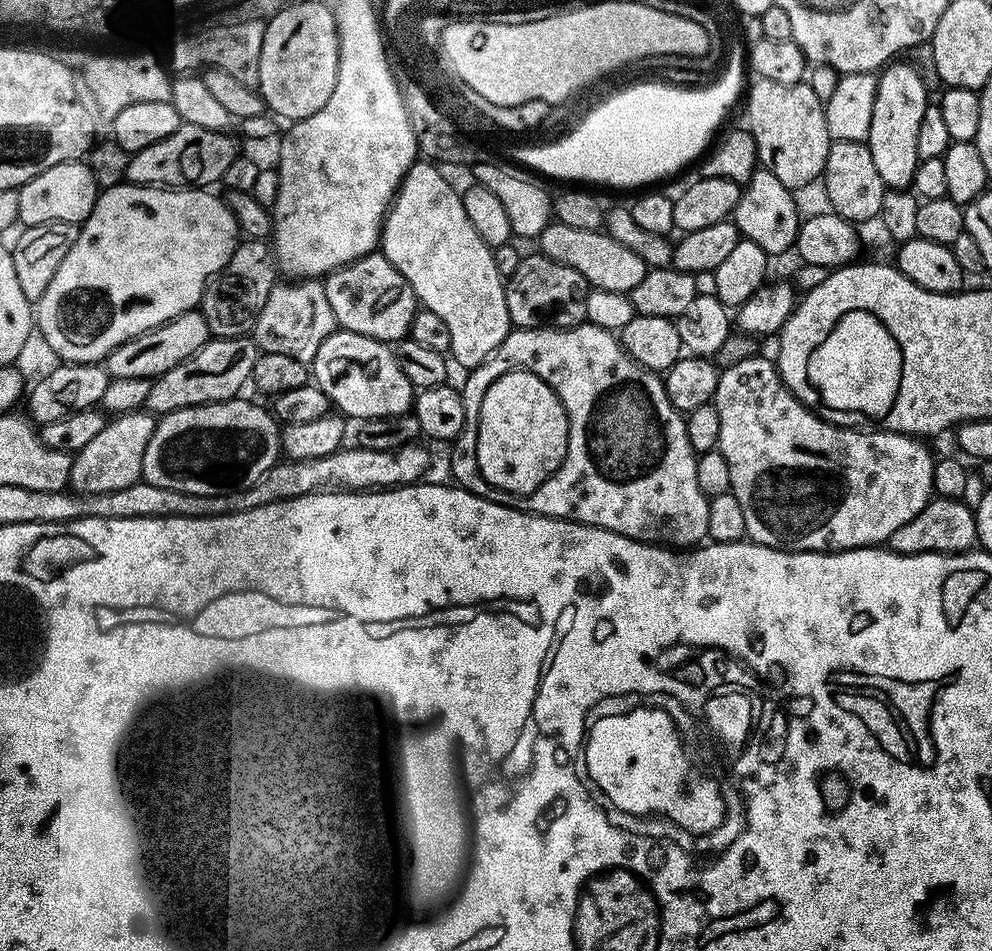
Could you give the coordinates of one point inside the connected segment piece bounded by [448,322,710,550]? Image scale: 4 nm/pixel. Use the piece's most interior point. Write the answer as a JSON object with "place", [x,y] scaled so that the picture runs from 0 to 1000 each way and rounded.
{"place":[634,492]}

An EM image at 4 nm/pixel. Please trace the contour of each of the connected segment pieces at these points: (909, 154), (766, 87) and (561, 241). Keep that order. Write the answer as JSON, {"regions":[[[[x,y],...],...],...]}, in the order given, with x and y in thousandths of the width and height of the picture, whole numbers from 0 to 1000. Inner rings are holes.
{"regions":[[[[899,65],[886,77],[883,86],[881,120],[877,124],[875,157],[881,165],[881,175],[889,183],[892,199],[918,199],[919,188],[928,166],[925,162],[925,136],[929,134],[929,120],[938,111],[931,80],[919,67]]],[[[759,83],[752,97],[754,110],[750,114],[750,122],[754,140],[762,150],[762,167],[766,177],[776,179],[788,196],[799,200],[815,198],[819,192],[826,190],[831,183],[833,166],[837,162],[837,154],[841,149],[837,137],[833,132],[833,120],[831,119],[832,106],[828,98],[820,95],[815,86],[804,88],[789,88],[788,86],[776,86],[775,84]]],[[[557,233],[546,242],[542,257],[543,264],[558,271],[558,275],[567,275],[567,280],[579,280],[579,284],[583,284],[583,288],[587,288],[587,292],[591,292],[591,297],[597,303],[636,309],[639,301],[647,297],[654,284],[647,271],[639,267],[639,263],[627,259],[627,254],[619,254],[619,250],[609,242],[579,242],[579,238]]]]}

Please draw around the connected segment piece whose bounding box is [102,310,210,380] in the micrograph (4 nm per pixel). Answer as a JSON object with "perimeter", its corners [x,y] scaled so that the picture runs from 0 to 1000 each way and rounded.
{"perimeter":[[[205,327],[184,328],[176,332],[174,336],[168,336],[163,343],[153,345],[150,349],[144,349],[123,360],[123,364],[115,367],[103,382],[112,399],[147,397],[153,400],[167,393],[167,389],[179,385],[179,381],[183,381],[189,374],[199,370],[211,355],[210,340]]]}

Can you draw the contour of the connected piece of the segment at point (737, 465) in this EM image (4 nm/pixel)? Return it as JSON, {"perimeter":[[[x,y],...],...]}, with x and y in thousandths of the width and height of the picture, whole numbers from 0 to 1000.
{"perimeter":[[[769,372],[754,374],[750,379],[733,384],[724,397],[724,410],[720,424],[724,431],[724,440],[728,443],[728,456],[724,470],[736,489],[737,517],[740,524],[744,524],[748,537],[752,540],[753,567],[759,572],[776,574],[793,580],[852,580],[858,576],[881,576],[890,573],[897,566],[897,562],[901,562],[901,557],[913,553],[913,549],[917,549],[917,545],[924,543],[935,531],[935,527],[941,525],[940,508],[944,502],[942,490],[945,485],[940,481],[939,473],[931,468],[934,466],[930,462],[910,458],[904,454],[847,450],[843,446],[833,444],[819,430],[813,428],[790,405],[790,399],[786,396],[781,382],[775,375],[773,379]]]}

